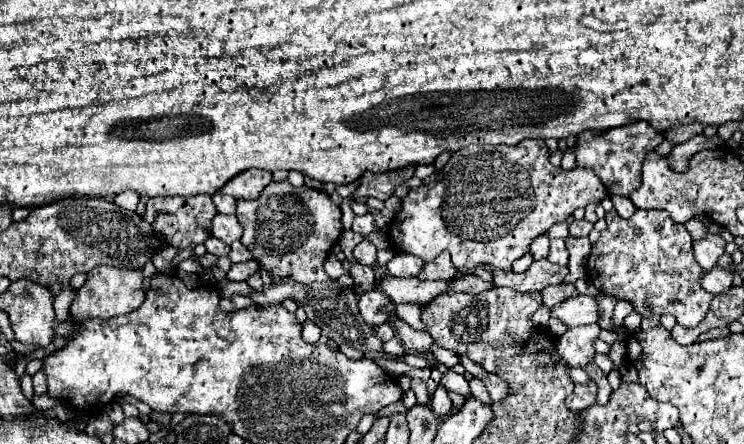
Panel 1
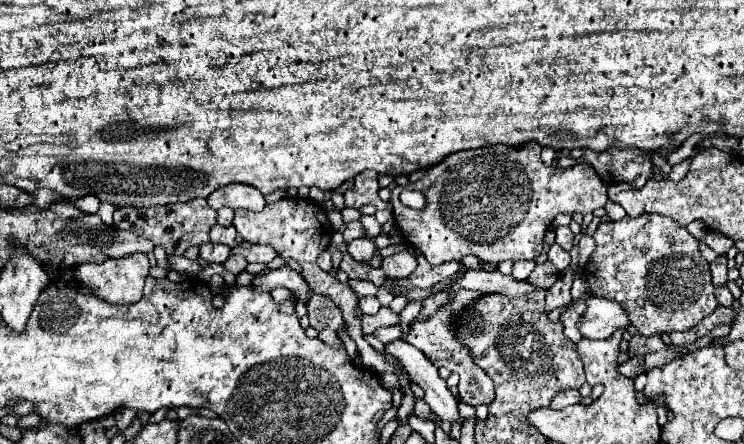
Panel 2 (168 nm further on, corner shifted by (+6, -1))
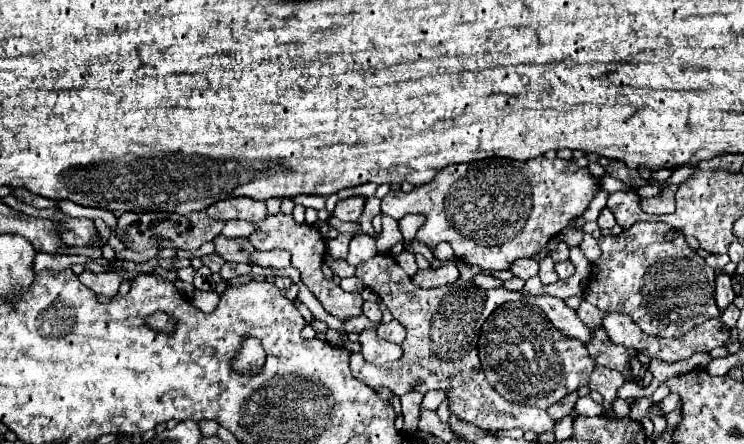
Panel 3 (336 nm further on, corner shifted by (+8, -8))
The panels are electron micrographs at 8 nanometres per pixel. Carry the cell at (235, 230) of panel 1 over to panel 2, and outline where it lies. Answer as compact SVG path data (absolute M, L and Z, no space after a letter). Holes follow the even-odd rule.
M215 225L215 227L211 229L211 241L213 241L213 243L225 243L225 245L229 245L229 247L233 249L233 247L237 247L243 239L237 235L235 227Z

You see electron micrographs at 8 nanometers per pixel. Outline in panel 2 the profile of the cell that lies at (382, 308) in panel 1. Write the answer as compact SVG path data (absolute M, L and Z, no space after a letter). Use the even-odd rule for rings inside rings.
M361 297L359 307L365 315L375 315L381 309L381 303L377 301L377 297Z

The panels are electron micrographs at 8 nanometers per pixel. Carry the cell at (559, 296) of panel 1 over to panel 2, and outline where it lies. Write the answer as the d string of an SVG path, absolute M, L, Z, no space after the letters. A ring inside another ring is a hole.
M577 301L575 305L567 307L567 311L561 315L561 321L565 325L565 335L577 343L581 339L585 339L579 331L579 321L581 321L581 313L585 313L585 301Z

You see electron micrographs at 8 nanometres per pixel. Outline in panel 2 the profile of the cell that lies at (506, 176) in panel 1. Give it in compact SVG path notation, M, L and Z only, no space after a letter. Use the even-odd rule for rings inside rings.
M537 141L523 147L493 145L453 153L445 161L429 167L413 189L423 191L427 197L423 211L401 205L401 187L391 191L389 201L403 239L421 249L433 265L453 259L461 261L469 253L485 263L535 259L543 251L543 237L555 215L585 215L607 203L607 185L589 163L577 163L567 169L545 165Z

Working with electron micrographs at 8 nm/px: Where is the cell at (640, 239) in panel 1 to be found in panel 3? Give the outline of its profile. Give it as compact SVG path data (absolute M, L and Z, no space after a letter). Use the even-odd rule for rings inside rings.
M635 222L619 236L601 236L599 248L601 256L593 264L593 276L583 292L583 298L599 310L627 314L645 334L661 338L679 338L695 326L721 316L721 310L715 304L715 270L707 266L707 262L687 246L685 236L669 224ZM667 234L673 234L675 238L667 240Z

